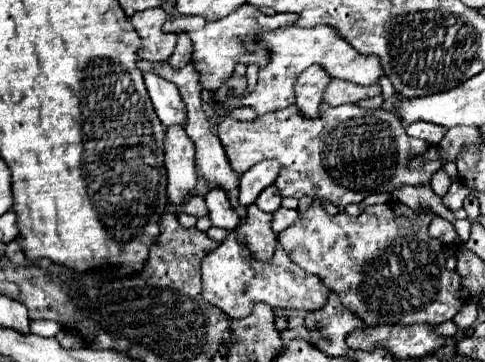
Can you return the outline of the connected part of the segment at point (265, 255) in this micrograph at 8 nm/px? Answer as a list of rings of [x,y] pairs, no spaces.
[[[256,204],[248,206],[248,218],[236,228],[238,238],[248,244],[252,256],[256,260],[270,260],[276,250],[276,234],[270,226],[272,214],[262,212]]]

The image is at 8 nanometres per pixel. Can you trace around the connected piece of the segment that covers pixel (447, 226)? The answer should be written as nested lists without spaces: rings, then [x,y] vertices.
[[[434,216],[434,218],[432,218],[428,232],[432,234],[432,238],[436,238],[436,240],[440,240],[440,242],[444,242],[444,244],[458,244],[458,242],[460,242],[454,226],[452,226],[448,220],[440,218],[440,216]]]

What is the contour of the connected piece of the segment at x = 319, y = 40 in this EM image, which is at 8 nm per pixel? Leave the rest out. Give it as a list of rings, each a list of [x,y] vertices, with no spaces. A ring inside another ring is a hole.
[[[288,26],[288,28],[278,28],[272,32],[266,32],[260,38],[266,42],[266,46],[272,54],[272,62],[258,72],[258,84],[256,84],[254,92],[246,92],[246,78],[244,76],[232,74],[230,80],[220,90],[214,92],[216,102],[224,104],[226,108],[252,106],[262,116],[266,112],[274,112],[274,110],[295,104],[294,82],[300,76],[300,72],[304,72],[312,64],[324,66],[334,78],[350,80],[350,82],[362,84],[362,86],[368,86],[372,82],[380,82],[380,78],[384,76],[380,60],[376,56],[362,56],[356,50],[352,50],[352,46],[348,46],[348,42],[332,26],[312,26],[312,28]],[[228,88],[234,88],[234,92],[236,92],[236,98],[232,98],[230,102],[226,102]]]

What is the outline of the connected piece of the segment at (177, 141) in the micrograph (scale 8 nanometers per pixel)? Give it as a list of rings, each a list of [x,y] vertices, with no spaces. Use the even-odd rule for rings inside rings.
[[[170,126],[164,132],[164,166],[168,174],[168,198],[172,204],[182,204],[190,190],[194,190],[198,174],[194,144],[180,126]]]

